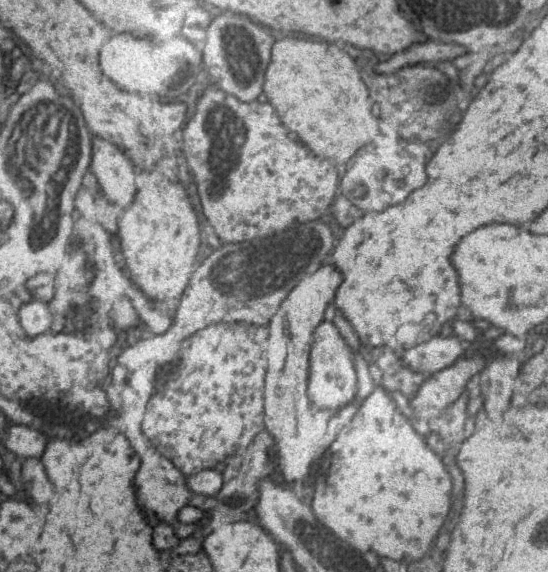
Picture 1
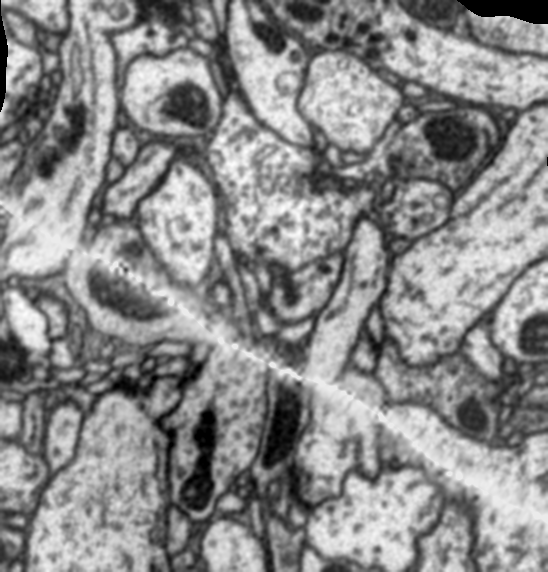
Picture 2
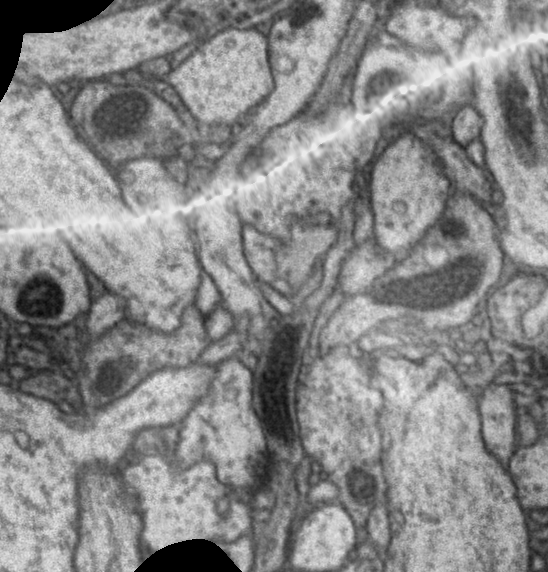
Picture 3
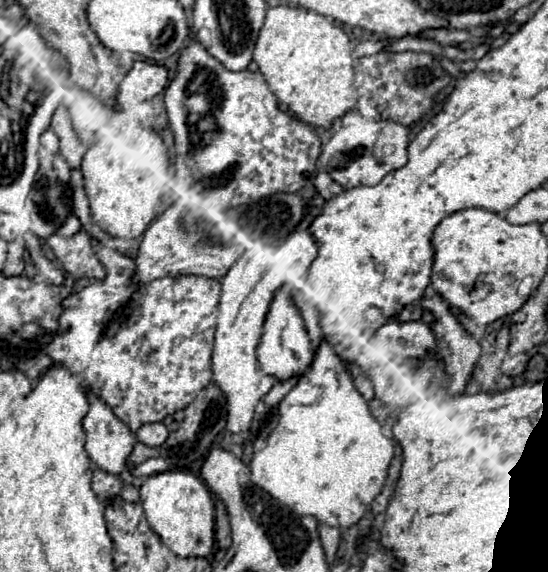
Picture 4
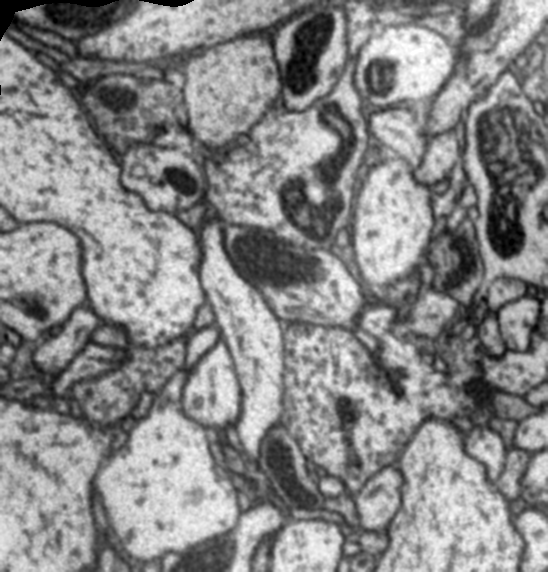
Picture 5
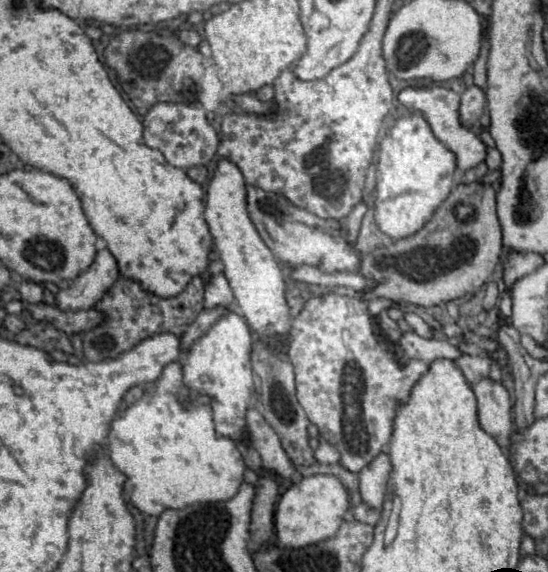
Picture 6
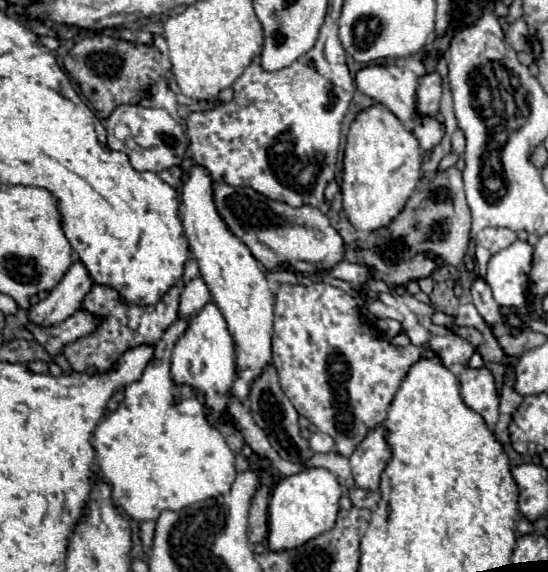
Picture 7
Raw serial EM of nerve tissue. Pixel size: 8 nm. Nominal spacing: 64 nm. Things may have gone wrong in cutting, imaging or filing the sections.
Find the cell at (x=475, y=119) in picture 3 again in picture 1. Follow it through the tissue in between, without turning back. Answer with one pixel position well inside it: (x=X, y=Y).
(x=117, y=178)

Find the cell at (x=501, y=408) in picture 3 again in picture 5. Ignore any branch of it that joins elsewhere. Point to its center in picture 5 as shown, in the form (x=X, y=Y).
(x=483, y=444)

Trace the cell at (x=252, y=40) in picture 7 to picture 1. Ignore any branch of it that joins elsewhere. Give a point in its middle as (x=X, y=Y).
(x=316, y=89)

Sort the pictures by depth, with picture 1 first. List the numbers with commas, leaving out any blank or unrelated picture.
1, 4, 5, 7, 6, 2, 3

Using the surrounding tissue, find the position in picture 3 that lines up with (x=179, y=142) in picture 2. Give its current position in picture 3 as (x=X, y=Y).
(x=409, y=119)

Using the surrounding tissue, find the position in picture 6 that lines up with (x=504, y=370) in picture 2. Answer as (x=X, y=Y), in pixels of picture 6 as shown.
(x=79, y=290)

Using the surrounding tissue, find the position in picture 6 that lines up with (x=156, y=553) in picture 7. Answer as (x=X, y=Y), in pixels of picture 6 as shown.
(x=158, y=549)

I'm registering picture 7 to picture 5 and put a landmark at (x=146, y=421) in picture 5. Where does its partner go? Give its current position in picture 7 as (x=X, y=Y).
(x=138, y=381)

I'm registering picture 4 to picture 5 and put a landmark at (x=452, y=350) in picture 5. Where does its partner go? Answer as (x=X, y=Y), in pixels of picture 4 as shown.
(x=49, y=290)

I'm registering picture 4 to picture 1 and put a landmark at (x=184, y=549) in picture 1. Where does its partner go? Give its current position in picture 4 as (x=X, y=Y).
(x=120, y=496)

